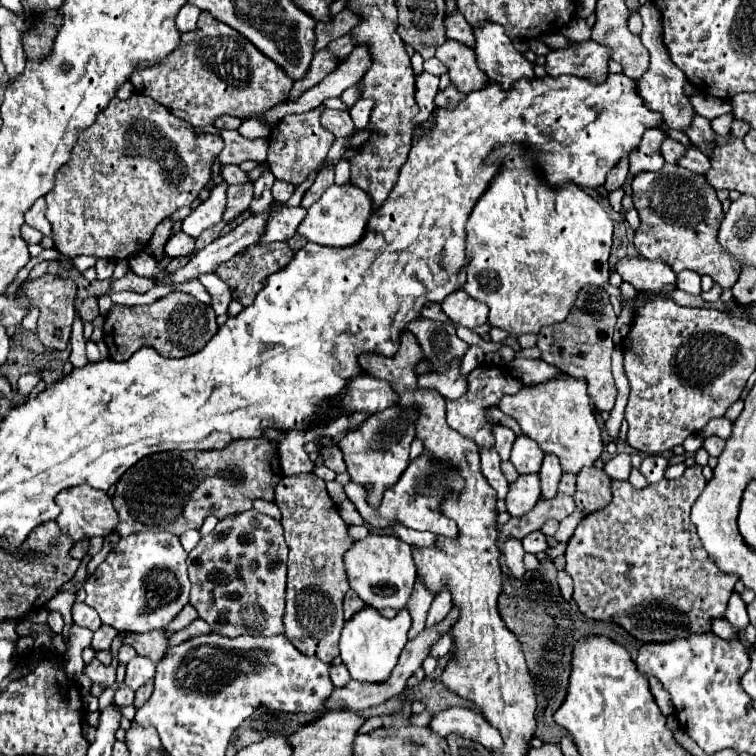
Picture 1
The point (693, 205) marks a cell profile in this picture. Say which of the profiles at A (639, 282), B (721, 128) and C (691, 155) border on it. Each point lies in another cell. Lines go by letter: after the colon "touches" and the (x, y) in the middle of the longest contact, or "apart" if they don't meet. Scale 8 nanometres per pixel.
A: touches (660, 261)
B: apart
C: touches (690, 170)

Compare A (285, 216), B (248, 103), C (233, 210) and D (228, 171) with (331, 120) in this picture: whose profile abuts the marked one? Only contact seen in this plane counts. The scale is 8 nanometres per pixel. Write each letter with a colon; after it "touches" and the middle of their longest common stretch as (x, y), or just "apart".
A: apart
B: apart
C: apart
D: apart

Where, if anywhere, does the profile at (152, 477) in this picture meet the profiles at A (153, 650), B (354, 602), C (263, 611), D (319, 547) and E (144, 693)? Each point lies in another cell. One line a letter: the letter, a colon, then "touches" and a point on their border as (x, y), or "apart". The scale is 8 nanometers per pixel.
A: apart
B: apart
C: touches (236, 513)
D: touches (275, 486)
E: apart

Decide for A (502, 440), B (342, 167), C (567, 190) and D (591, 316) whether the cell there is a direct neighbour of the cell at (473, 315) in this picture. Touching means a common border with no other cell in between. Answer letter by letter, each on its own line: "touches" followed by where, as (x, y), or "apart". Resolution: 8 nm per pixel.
A: apart
B: apart
C: touches (479, 301)
D: apart

